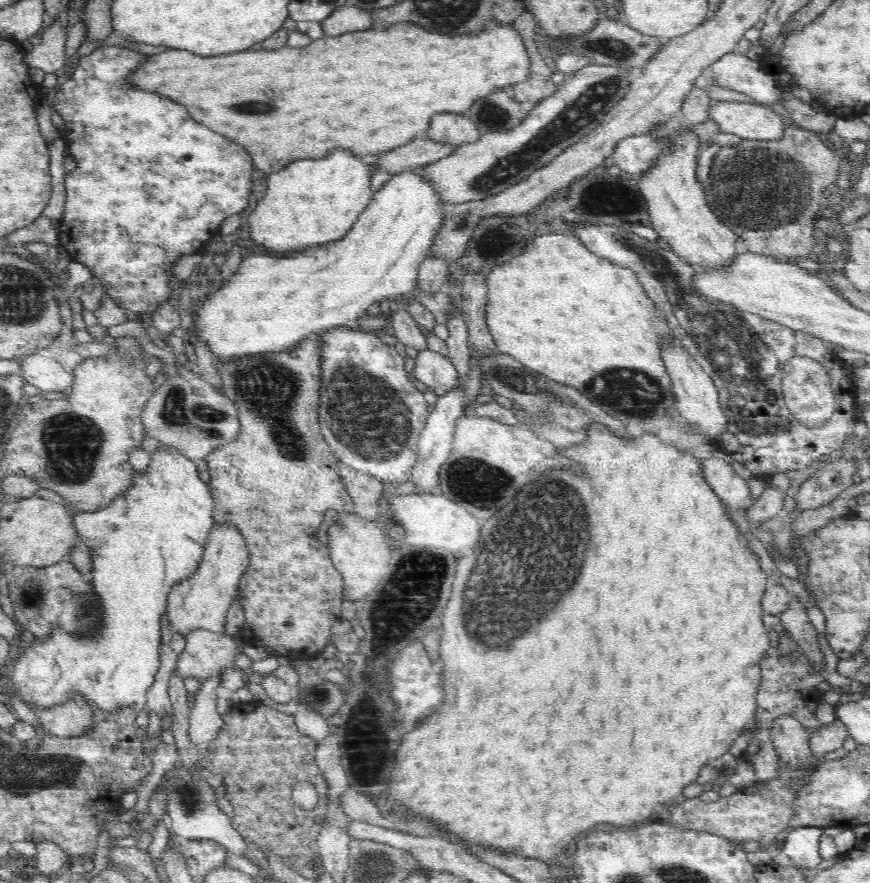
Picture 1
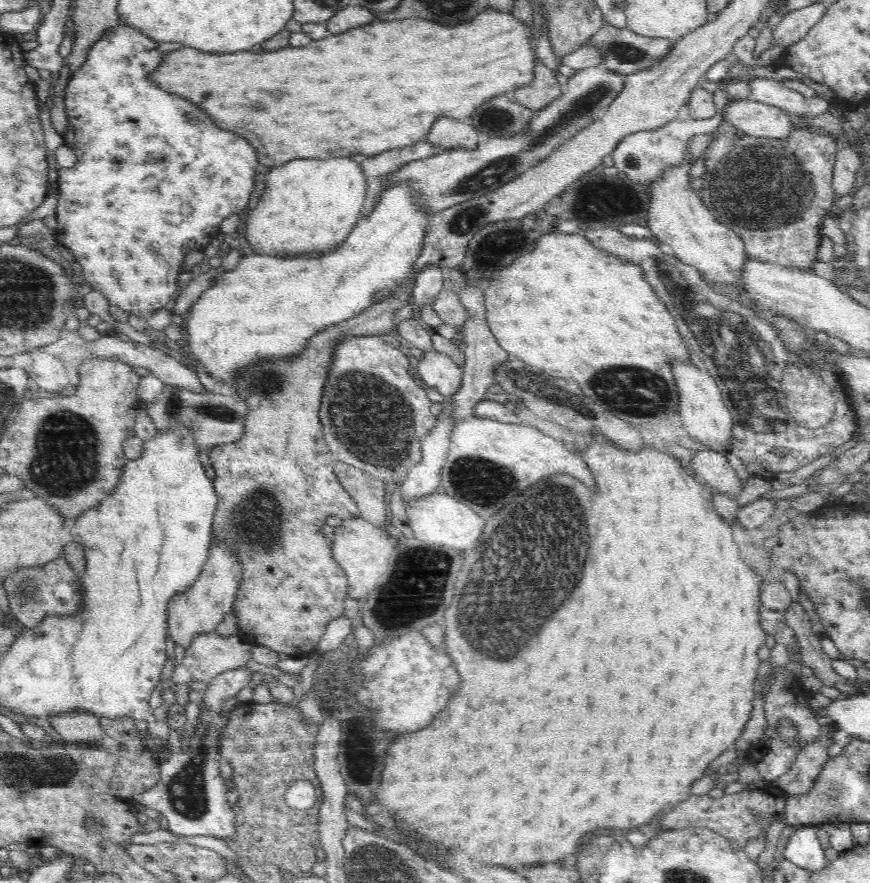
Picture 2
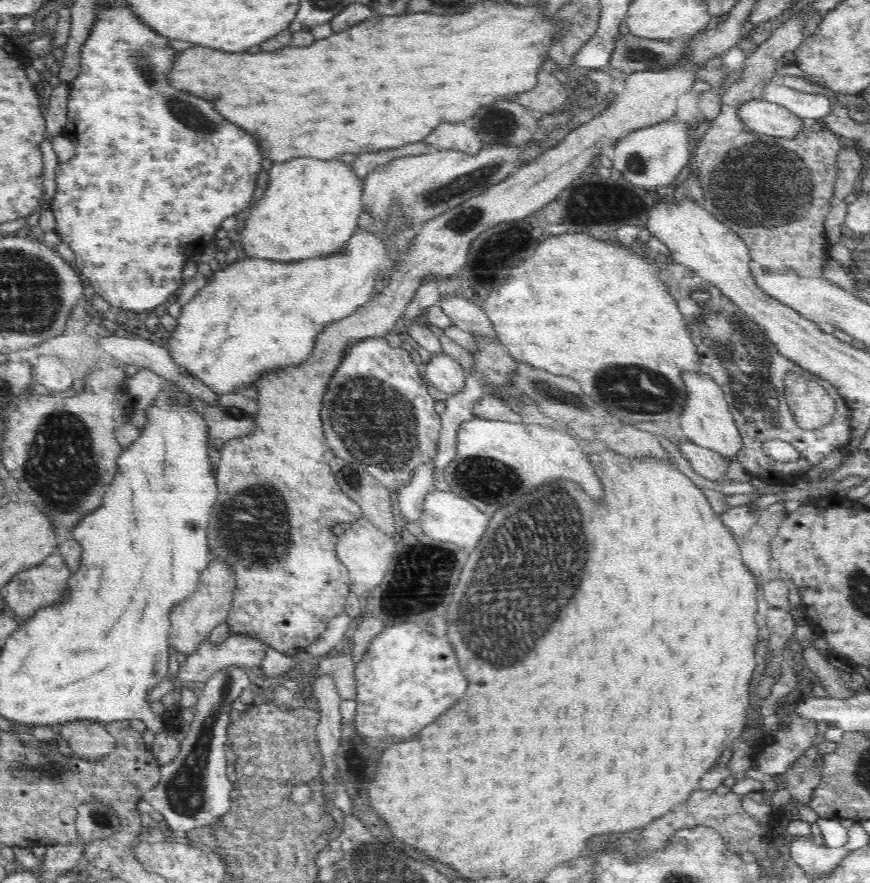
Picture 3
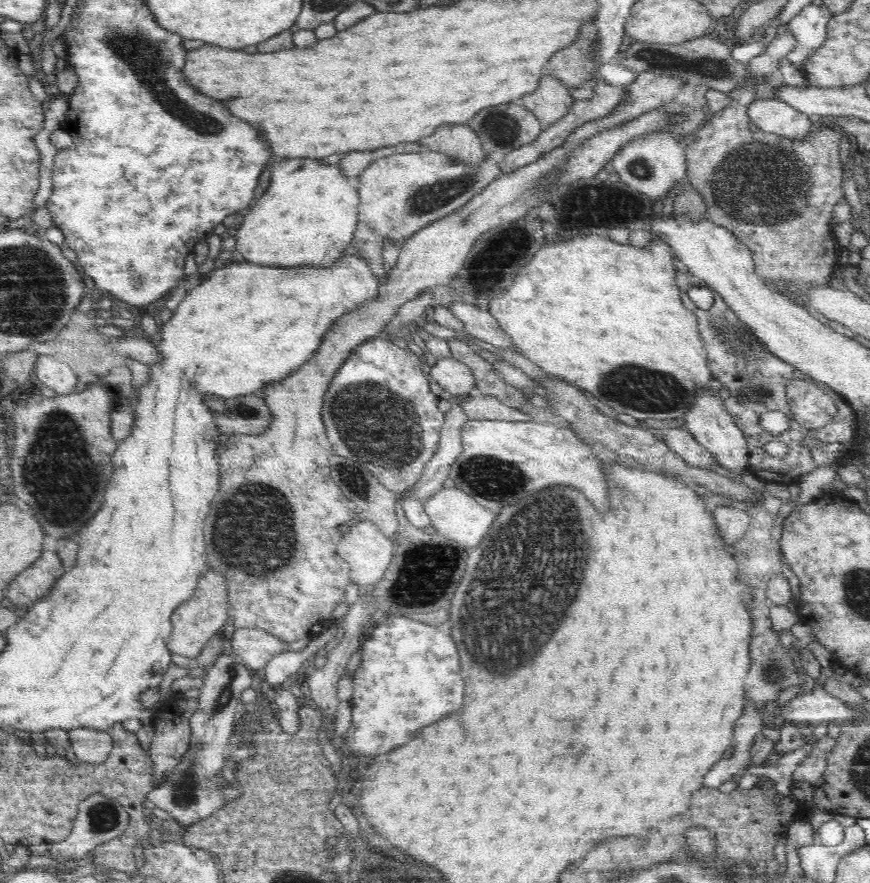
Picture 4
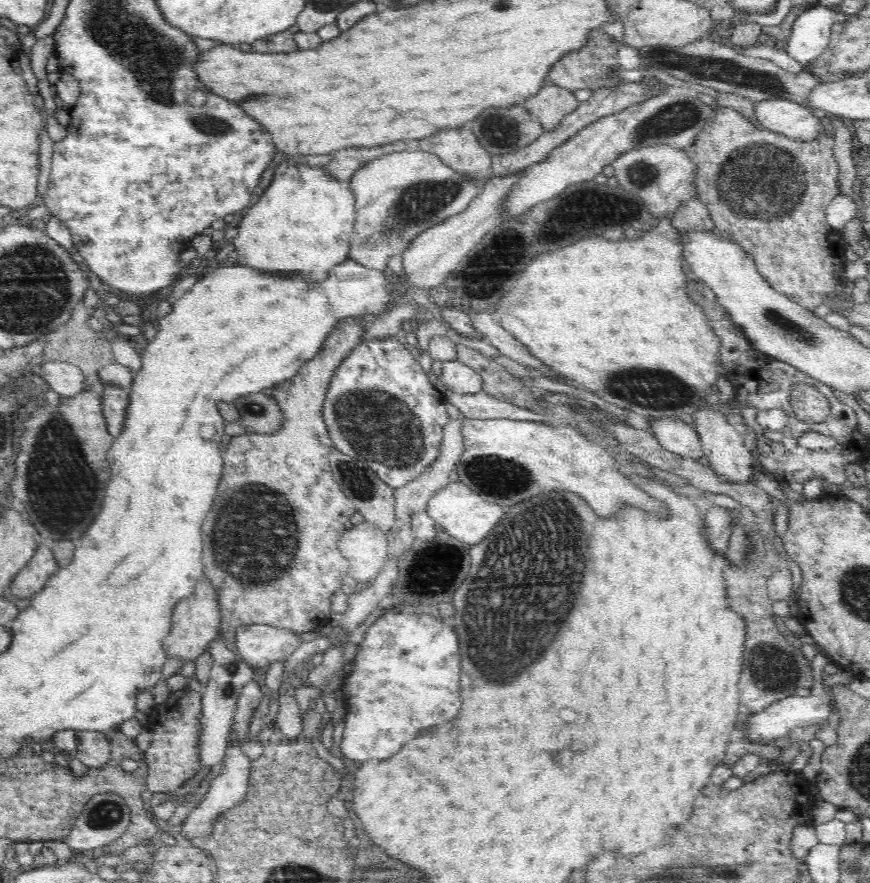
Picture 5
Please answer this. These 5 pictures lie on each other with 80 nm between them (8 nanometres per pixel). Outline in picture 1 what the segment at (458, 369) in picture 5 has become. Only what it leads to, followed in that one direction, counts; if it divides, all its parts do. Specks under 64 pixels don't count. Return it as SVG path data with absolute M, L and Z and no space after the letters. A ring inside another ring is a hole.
M427 348L419 351L418 356L416 356L413 375L439 397L460 383L452 361Z

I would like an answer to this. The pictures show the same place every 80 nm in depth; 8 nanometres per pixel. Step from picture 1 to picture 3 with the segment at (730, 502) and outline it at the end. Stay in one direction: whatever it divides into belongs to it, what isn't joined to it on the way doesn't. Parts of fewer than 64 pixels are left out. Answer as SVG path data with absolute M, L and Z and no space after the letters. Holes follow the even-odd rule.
M682 438L682 442L677 447L700 476L712 482L726 483L725 477L729 462L724 460L722 455L709 448L698 446L685 438Z

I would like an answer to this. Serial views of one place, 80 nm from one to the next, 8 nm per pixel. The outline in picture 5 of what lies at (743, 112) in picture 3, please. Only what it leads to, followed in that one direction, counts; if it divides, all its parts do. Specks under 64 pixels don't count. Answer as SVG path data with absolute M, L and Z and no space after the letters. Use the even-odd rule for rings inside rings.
M788 99L757 102L754 116L758 126L788 138L809 141L824 133L822 122L804 104Z

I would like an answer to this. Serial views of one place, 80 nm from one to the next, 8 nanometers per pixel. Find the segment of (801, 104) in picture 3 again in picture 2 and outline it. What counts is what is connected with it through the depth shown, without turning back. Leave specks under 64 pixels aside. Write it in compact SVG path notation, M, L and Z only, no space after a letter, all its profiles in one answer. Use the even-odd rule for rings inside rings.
M756 77L747 84L752 101L771 104L798 116L813 117L828 111L830 101L816 96L804 98L796 90L786 88L780 80Z

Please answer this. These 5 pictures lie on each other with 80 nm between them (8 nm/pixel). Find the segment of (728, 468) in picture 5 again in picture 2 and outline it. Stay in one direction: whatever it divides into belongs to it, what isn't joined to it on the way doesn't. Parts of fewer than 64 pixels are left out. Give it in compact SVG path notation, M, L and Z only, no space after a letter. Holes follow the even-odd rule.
M672 362L671 368L679 394L677 410L688 437L709 446L712 451L726 454L731 449L733 417L723 403L717 382L706 371L691 362Z

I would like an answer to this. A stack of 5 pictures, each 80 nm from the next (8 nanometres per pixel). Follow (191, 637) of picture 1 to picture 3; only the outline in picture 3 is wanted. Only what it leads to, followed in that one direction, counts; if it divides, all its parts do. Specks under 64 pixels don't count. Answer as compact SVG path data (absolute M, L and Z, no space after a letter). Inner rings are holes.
M240 633L231 634L221 645L215 645L210 642L210 639L204 639L198 648L192 651L187 659L180 664L179 672L176 675L164 678L162 682L159 682L148 692L148 702L151 704L159 703L167 692L173 690L176 682L206 682L214 672L224 670L224 668L240 666L253 672L261 666L266 649L269 649L269 646L261 638Z

